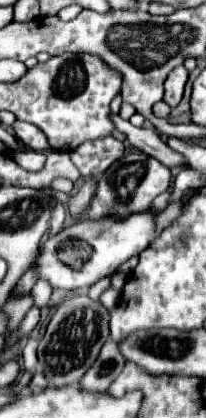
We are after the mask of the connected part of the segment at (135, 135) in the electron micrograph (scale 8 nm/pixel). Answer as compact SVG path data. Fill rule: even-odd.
M113 112L109 114L109 118L111 118L113 126L115 126L119 132L123 132L123 134L127 136L127 140L131 142L131 146L135 146L137 150L141 150L141 152L145 152L145 154L149 154L149 156L153 156L153 158L159 158L159 162L163 162L163 164L169 166L169 168L175 168L175 166L179 166L179 164L185 162L183 156L181 156L179 152L171 150L171 148L159 138L159 134L157 134L155 130L137 128L137 126L133 126L129 120L123 120L123 118L119 118L119 114L113 114Z

